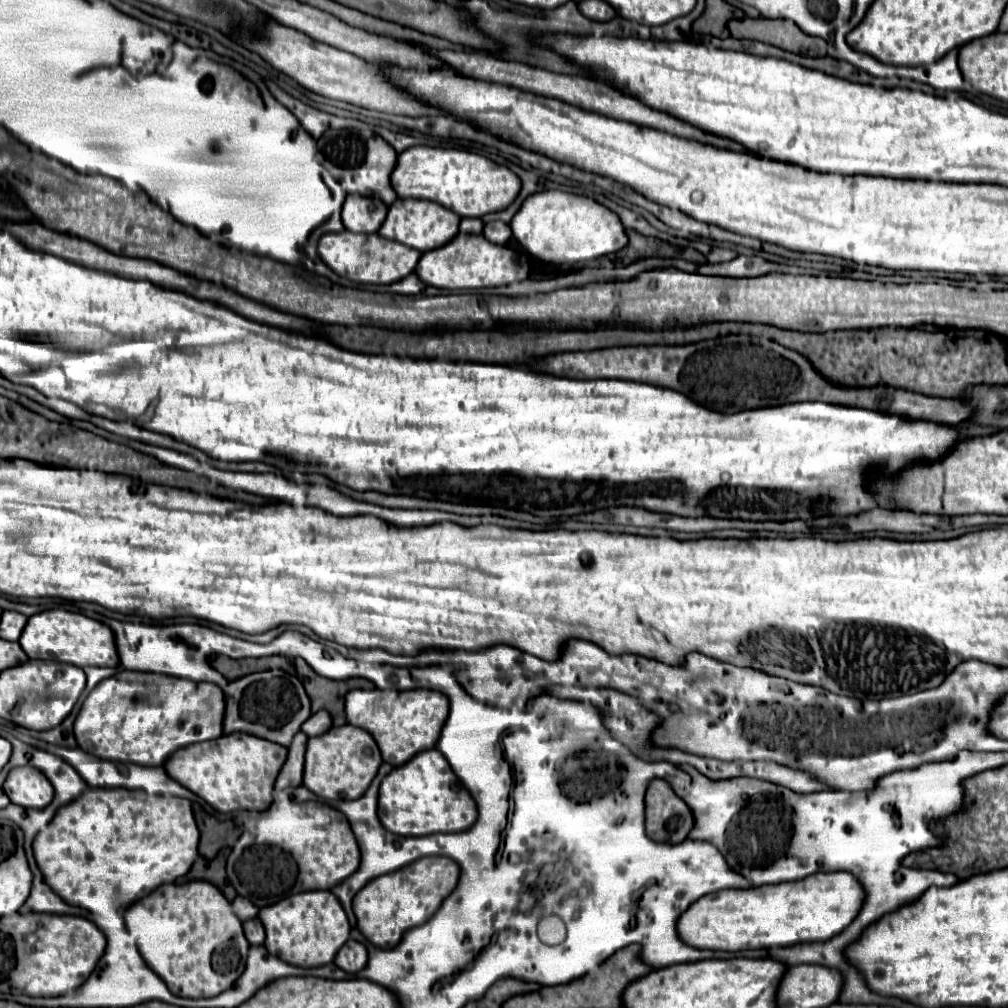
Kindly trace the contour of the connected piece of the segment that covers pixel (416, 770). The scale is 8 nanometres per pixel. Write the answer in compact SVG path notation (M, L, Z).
M436 748L424 750L416 754L412 760L408 760L406 764L394 768L380 784L378 818L384 824L384 828L394 834L424 836L424 834L434 834L434 832L462 832L462 830L468 830L476 822L476 816L478 816L478 810L476 810L474 798L470 796L466 786L458 780L448 760L444 758L444 754Z

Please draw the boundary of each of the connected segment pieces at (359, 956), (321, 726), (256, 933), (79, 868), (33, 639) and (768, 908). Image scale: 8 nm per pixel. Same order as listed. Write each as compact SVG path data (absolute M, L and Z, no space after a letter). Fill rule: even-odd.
M348 940L348 942L340 948L340 952L336 954L336 958L334 958L334 964L336 964L338 968L342 968L344 972L348 972L348 974L360 972L360 970L366 966L366 962L368 962L368 952L366 952L366 948L364 948L360 942L356 942L356 940Z
M318 710L316 714L312 714L312 722L306 722L302 732L306 732L308 736L316 736L316 734L324 734L330 728L330 714L326 710Z
M258 918L244 922L244 934L246 934L248 942L254 944L254 946L260 946L264 942L264 926L260 924Z
M88 788L86 792L82 792L76 800L72 800L72 804L66 804L64 808L60 808L56 812L56 816L50 820L48 826L44 826L36 838L34 838L34 858L36 858L36 864L40 868L40 872L44 874L44 880L46 884L68 904L72 906L80 906L80 908L86 908L94 914L104 914L104 912L122 912L126 910L132 902L148 896L154 888L158 888L160 884L166 884L166 882L174 882L176 878L184 876L196 854L198 854L198 826L196 826L196 820L194 820L194 814L192 814L192 806L188 800L180 800L178 796L148 796L146 792L140 792L140 790L126 790L126 788Z
M60 608L46 610L46 612L30 616L18 642L30 658L66 662L66 664L74 664L78 668L86 668L86 666L118 668L120 666L114 636L106 624L102 624L94 618L82 616L81 613ZM60 644L64 644L64 646L60 646Z
M816 872L804 880L764 884L746 890L720 890L692 902L678 918L680 940L708 950L754 950L792 946L800 942L824 942L840 934L858 914L864 890L848 872Z

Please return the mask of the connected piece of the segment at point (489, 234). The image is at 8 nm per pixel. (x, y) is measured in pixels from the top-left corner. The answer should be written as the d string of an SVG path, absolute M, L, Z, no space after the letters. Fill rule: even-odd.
M488 222L486 226L484 226L484 232L482 232L490 242L494 242L494 244L506 244L508 240L510 240L510 236L512 236L512 230L510 230L510 226L506 224L506 222Z

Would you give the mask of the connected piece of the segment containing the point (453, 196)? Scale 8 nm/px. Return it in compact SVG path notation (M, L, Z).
M414 146L398 156L398 164L392 172L392 188L400 198L432 200L460 214L462 218L480 218L484 214L508 208L518 196L522 182L512 170L498 166L480 154L456 148Z

